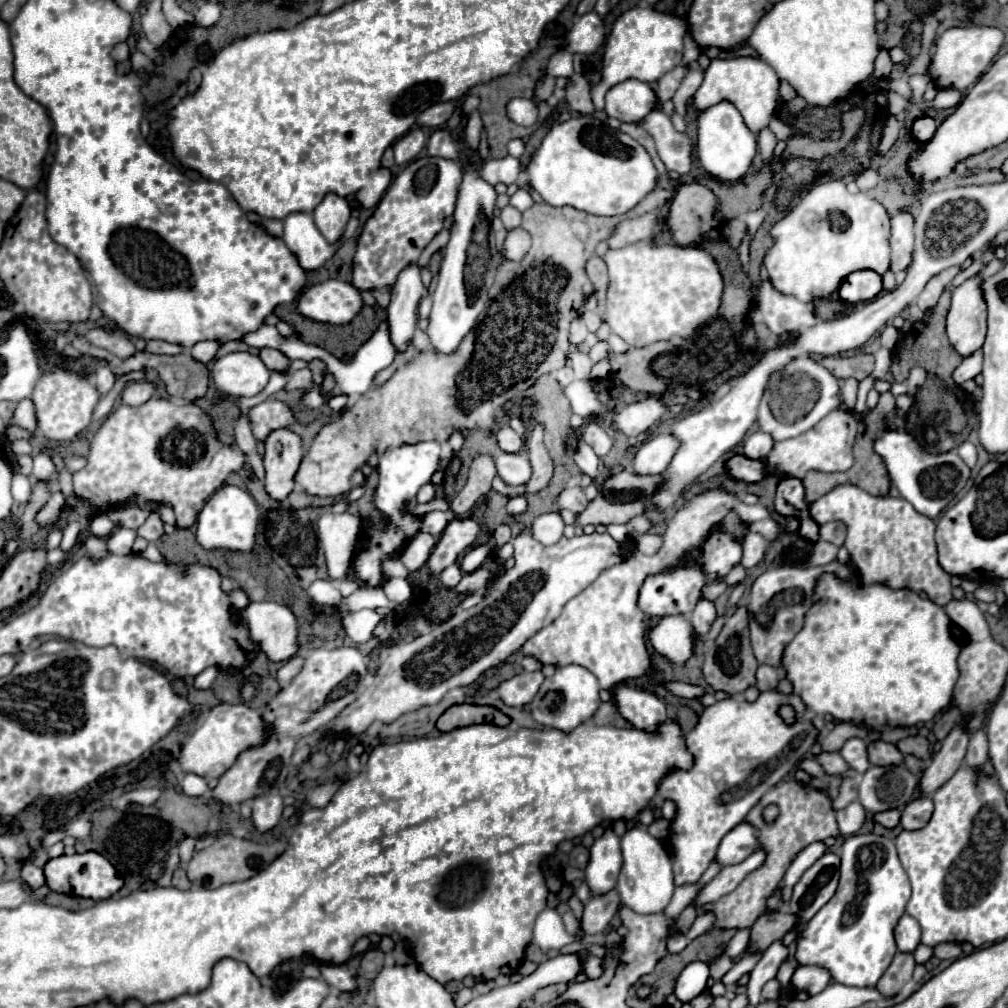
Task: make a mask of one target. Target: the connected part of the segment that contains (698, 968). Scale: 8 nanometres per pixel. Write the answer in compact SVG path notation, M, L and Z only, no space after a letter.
M691 962L679 976L677 986L675 986L675 996L685 1004L699 996L707 988L709 980L709 968L707 964L701 962Z

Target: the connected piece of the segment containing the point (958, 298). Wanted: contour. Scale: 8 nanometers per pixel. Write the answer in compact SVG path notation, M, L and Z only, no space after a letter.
M967 278L953 290L953 302L947 316L949 342L961 356L973 354L983 346L987 332L987 308L981 296L981 280Z

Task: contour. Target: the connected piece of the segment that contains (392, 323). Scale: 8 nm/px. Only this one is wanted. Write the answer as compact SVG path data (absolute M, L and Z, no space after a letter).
M413 264L399 274L397 284L391 290L391 302L387 306L389 338L393 340L393 348L397 354L405 352L413 342L413 334L417 330L415 310L421 296L423 296L421 272L417 264Z

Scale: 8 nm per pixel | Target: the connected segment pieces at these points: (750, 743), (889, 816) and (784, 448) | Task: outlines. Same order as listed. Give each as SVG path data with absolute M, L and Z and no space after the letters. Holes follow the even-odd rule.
M767 690L761 692L755 702L727 698L705 708L699 718L699 724L685 734L685 744L695 756L695 766L691 770L671 770L659 786L659 796L669 798L677 804L677 816L671 822L669 834L669 846L673 848L675 886L697 882L715 858L721 838L747 816L747 812L761 800L761 796L771 786L783 780L807 756L811 746L819 738L819 730L813 726L811 720L805 718L805 712L807 708L805 704L801 704L801 698L797 694L781 694L777 690ZM785 704L795 710L793 724L787 724L779 716L779 708Z
M897 808L889 810L889 812L879 812L875 814L875 822L879 822L881 826L885 828L895 828L899 824L899 818L901 818L901 812Z
M831 412L825 416L815 428L805 432L799 438L791 438L785 442L777 442L773 446L773 452L765 458L765 484L777 484L781 476L793 476L793 478L803 478L809 470L819 470L819 472L845 472L853 466L853 442L857 434L857 422L847 422L849 412Z

